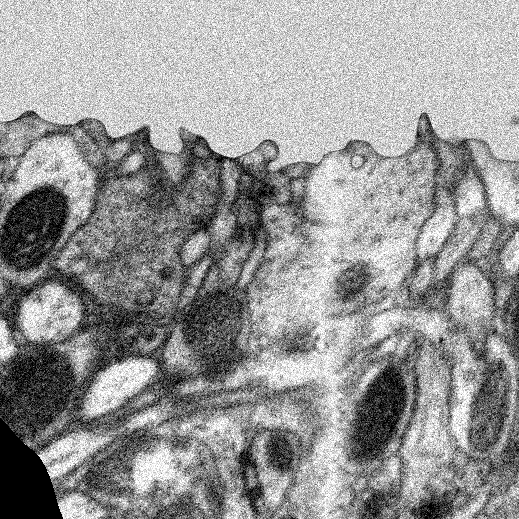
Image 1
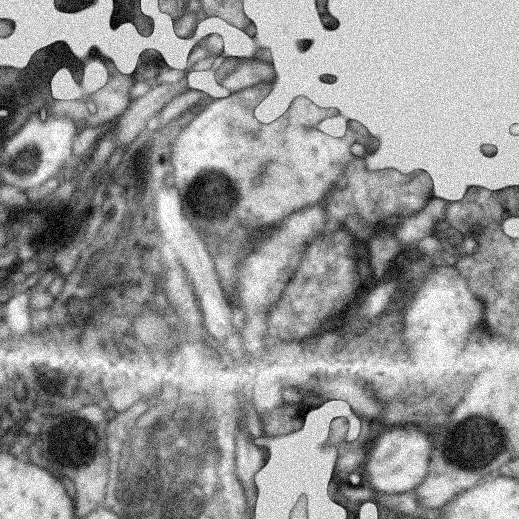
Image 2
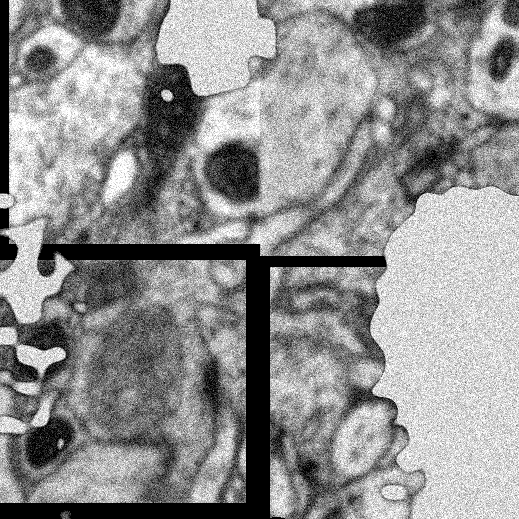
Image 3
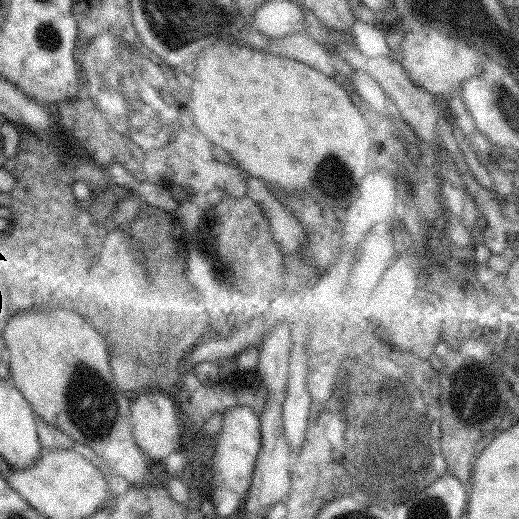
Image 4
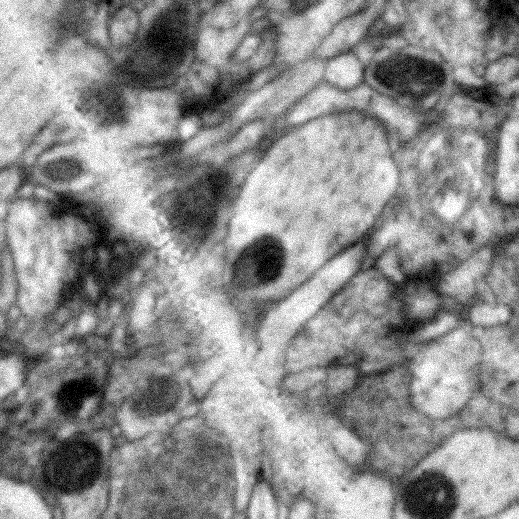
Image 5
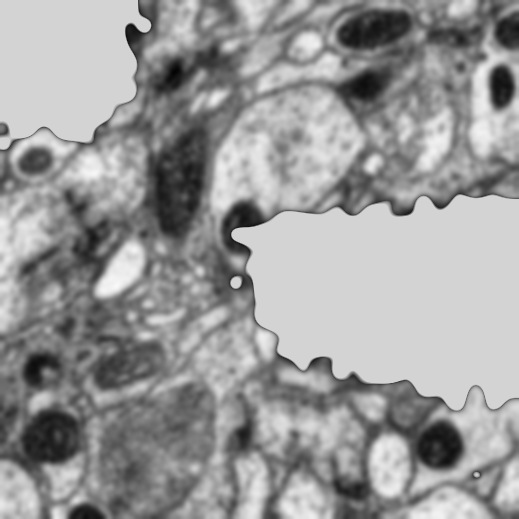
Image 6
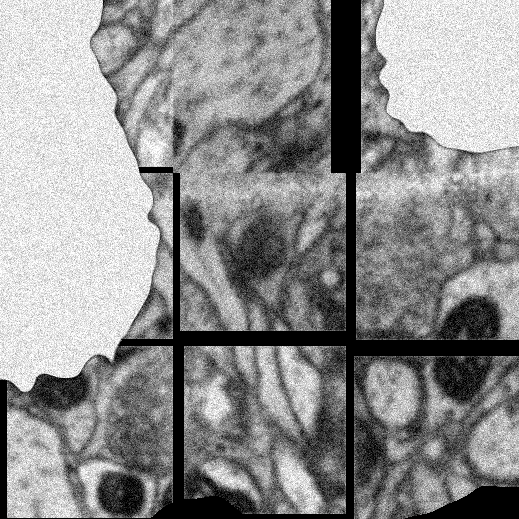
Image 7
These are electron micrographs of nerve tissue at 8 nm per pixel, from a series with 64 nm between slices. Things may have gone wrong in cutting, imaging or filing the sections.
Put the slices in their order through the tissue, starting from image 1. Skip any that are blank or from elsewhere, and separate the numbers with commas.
1, 7, 4, 2, 5, 6, 3

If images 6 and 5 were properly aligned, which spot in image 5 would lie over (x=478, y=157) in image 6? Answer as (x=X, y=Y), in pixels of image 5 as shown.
(x=500, y=205)

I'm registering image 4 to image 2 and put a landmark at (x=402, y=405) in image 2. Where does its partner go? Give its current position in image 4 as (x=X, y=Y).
(x=155, y=370)

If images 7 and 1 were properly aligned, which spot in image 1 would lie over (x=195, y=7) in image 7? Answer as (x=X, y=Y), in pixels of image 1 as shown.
(x=436, y=192)

